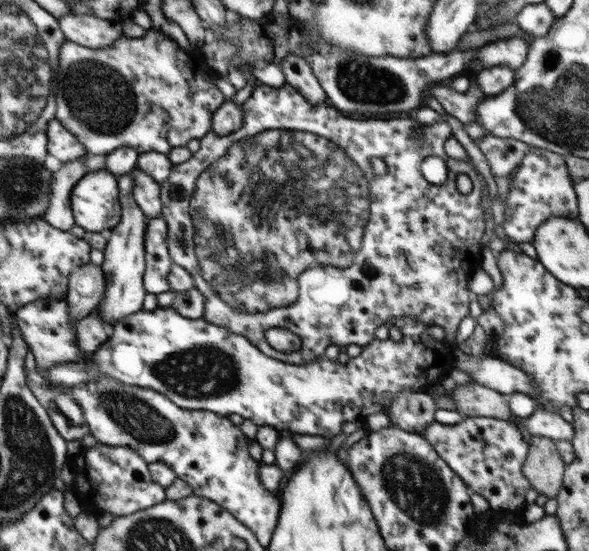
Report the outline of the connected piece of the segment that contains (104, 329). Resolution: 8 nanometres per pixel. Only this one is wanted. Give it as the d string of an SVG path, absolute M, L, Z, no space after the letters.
M98 312L82 318L76 324L77 346L84 354L94 354L94 352L110 337L111 327L102 320Z

